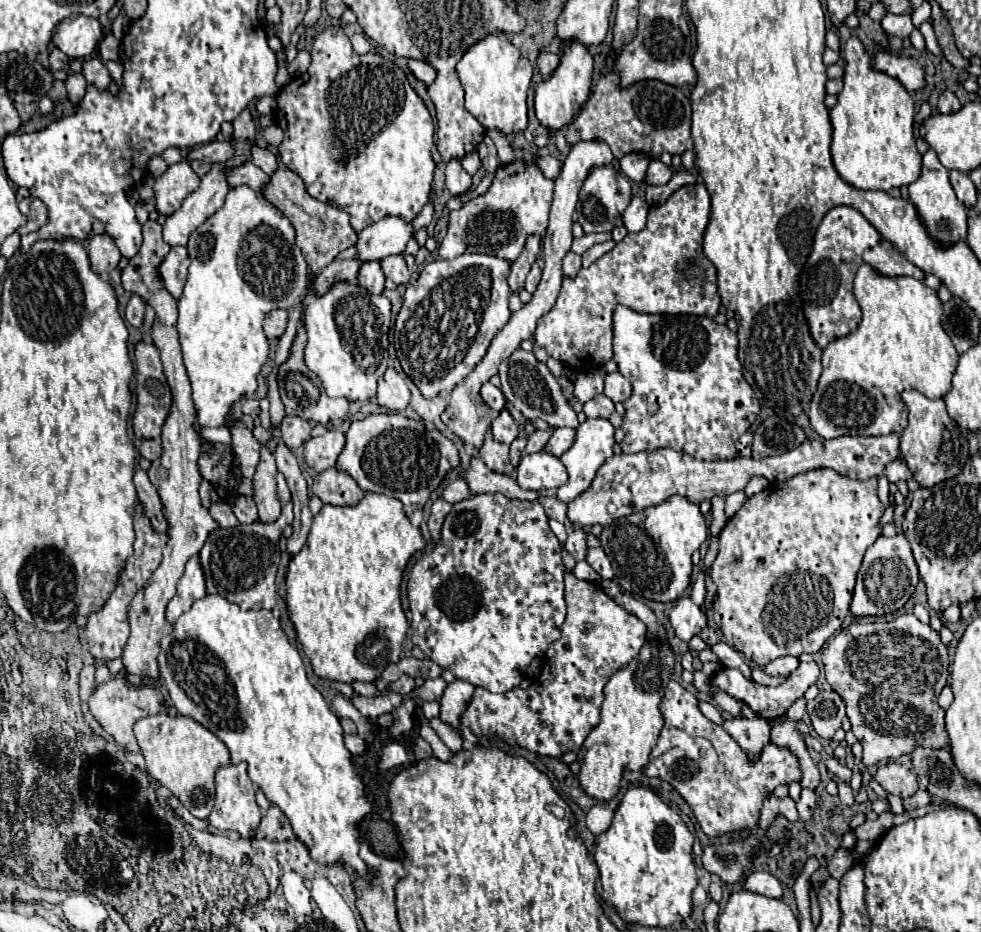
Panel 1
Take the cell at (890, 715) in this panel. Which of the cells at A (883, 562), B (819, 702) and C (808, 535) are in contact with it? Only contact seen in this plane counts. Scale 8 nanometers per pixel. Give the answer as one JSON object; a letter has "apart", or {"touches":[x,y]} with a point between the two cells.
{"A":{"touches":[868,617]},"B":{"touches":[842,700]},"C":{"touches":[833,636]}}

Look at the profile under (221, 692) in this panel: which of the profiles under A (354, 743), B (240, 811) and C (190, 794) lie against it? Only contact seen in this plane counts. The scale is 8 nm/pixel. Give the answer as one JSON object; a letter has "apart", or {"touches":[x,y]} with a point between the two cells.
{"A":{"touches":[345,746]},"B":{"touches":[247,772]},"C":{"touches":[209,731]}}

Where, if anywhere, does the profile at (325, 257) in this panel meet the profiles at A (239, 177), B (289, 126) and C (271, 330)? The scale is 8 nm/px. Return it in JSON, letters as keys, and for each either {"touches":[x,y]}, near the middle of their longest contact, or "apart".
{"A":{"touches":[267,184]},"B":{"touches":[320,199]},"C":"apart"}

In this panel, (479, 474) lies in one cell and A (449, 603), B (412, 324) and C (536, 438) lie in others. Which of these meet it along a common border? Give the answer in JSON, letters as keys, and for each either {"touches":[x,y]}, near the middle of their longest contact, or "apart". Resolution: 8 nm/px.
{"A":{"touches":[506,497]},"B":"apart","C":"apart"}

